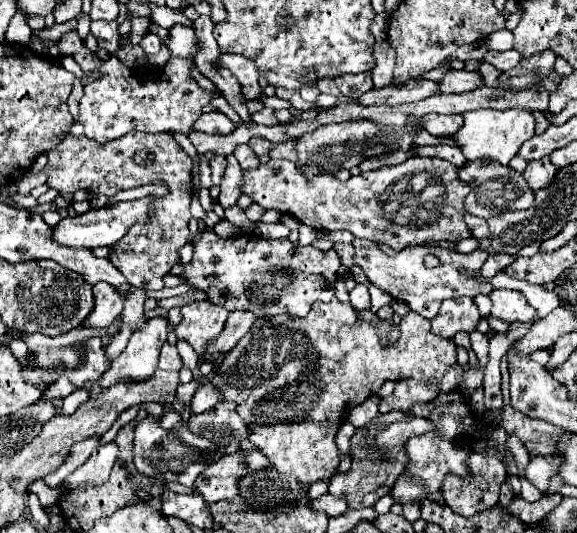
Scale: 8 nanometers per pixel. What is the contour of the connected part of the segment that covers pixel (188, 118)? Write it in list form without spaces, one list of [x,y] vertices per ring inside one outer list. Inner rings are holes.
[[[71,30],[61,36],[57,42],[59,54],[73,54],[75,62],[85,72],[99,70],[103,74],[101,80],[85,86],[85,96],[79,100],[79,122],[85,126],[85,136],[97,140],[101,144],[125,136],[129,130],[145,130],[145,132],[179,132],[191,134],[197,116],[201,116],[201,108],[213,98],[213,94],[201,90],[197,82],[191,78],[191,60],[169,58],[167,66],[155,74],[155,82],[149,82],[143,72],[127,68],[117,56],[111,56],[107,62],[99,60],[93,52],[87,50],[77,30]]]

